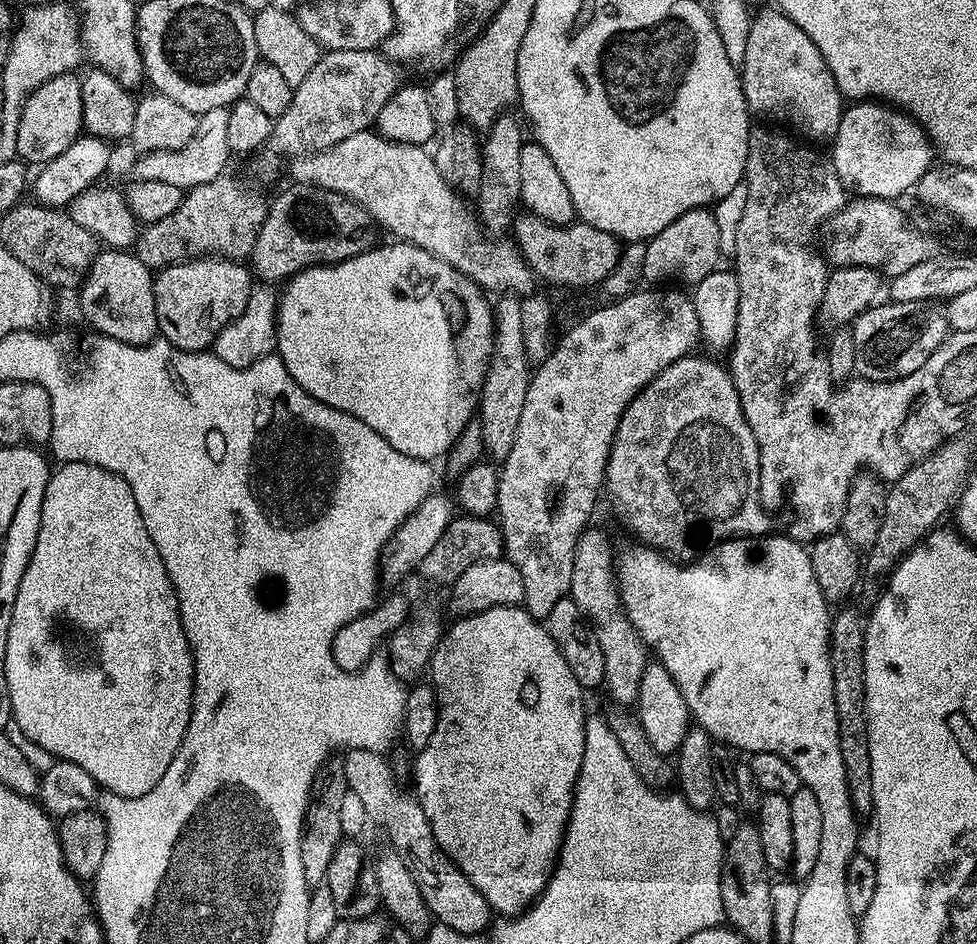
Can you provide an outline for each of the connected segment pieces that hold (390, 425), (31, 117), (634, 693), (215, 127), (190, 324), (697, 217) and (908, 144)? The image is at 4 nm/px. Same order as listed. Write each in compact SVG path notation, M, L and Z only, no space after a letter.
M403 242L391 243L381 243L369 248L367 252L351 256L349 260L337 264L321 264L315 268L308 268L305 272L297 272L291 277L283 285L284 293L281 291L278 296L276 352L286 370L294 378L294 382L298 382L298 386L302 386L302 390L306 390L318 402L366 422L366 426L370 426L370 430L386 438L386 442L390 442L394 450L415 460L432 462L435 461L435 456L447 457L458 434L462 434L464 427L477 415L480 391L484 385L484 376L488 372L488 361L492 358L492 343L496 337L496 323L492 320L494 308L484 289L466 274L426 254L426 250L418 246Z
M67 72L47 80L28 97L22 110L22 122L18 122L17 157L29 165L43 166L58 158L66 146L70 146L82 134L82 86L79 75Z
M589 526L578 538L578 546L574 550L574 575L570 578L570 599L578 606L578 610L588 621L594 638L598 638L598 646L602 646L602 659L606 661L606 674L604 675L603 687L608 688L612 695L613 705L632 706L640 697L642 686L642 674L650 663L649 653L640 641L640 635L634 630L634 626L628 621L624 612L624 606L620 598L620 589L614 579L614 552L608 549L608 536L600 528Z
M219 108L203 113L196 125L194 138L186 142L178 150L169 152L145 152L139 157L136 164L137 180L149 180L150 182L166 182L170 186L178 186L185 190L194 186L202 186L202 182L214 182L214 178L225 175L230 159L228 143L226 142L226 126L230 123L228 108Z
M219 256L183 260L180 264L159 269L154 276L159 335L183 352L207 353L222 329L246 310L246 302L250 302L254 291L252 280L253 273L243 263Z
M709 207L695 208L680 215L665 230L647 241L642 278L646 282L676 280L694 286L717 269L721 256L715 213Z
M852 102L843 109L838 132L830 141L832 156L830 163L838 178L849 193L863 198L873 196L879 200L895 201L903 192L911 193L918 178L922 178L932 167L934 149L924 127L912 119L907 112L884 102Z

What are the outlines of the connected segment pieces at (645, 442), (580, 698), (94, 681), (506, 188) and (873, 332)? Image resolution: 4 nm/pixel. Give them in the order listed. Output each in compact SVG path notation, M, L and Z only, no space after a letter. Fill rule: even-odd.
M697 354L683 356L670 366L663 368L640 393L635 396L625 412L620 416L620 424L616 427L616 438L612 441L612 449L608 451L608 469L604 475L606 492L616 499L628 528L637 536L639 543L651 546L661 554L672 558L684 558L691 550L692 544L700 544L703 540L723 542L733 538L763 538L773 531L769 509L760 501L760 455L758 442L754 432L742 414L742 402L738 398L738 390L732 381L732 374L723 363L715 364L712 360L703 360Z
M498 606L488 608L484 612L464 614L452 625L443 629L440 641L432 652L430 665L430 683L436 690L438 706L438 722L434 726L434 734L430 734L430 742L415 753L416 756L416 789L414 795L420 801L422 810L428 819L430 830L438 842L438 846L449 858L470 878L470 882L486 898L488 907L493 913L504 918L518 916L532 907L532 901L544 891L556 867L560 855L560 843L564 840L564 831L570 818L572 799L576 793L578 774L582 766L584 753L584 712L585 689L581 688L578 678L566 666L566 658L562 658L562 650L554 642L547 627L534 619L522 606Z
M61 463L59 467L48 478L38 538L22 574L18 594L14 598L14 610L6 638L6 658L2 661L2 674L8 683L12 720L20 727L22 734L30 738L30 742L42 746L42 750L46 750L56 760L69 760L82 766L82 770L86 770L86 774L90 774L90 778L94 778L105 793L122 798L138 798L158 786L158 778L166 774L166 766L170 766L186 734L186 726L192 717L192 654L180 621L176 589L173 588L166 574L166 566L146 530L146 522L142 522L138 502L134 502L134 494L128 483L121 476L93 464Z
M511 114L501 115L496 123L486 132L482 140L482 155L484 158L484 173L480 179L478 201L478 216L483 227L489 233L500 234L509 227L514 216L512 210L520 204L522 146L526 143L526 132L520 129L520 124Z
M915 300L914 302L877 303L867 308L861 316L852 321L850 327L854 334L854 362L856 376L862 380L897 380L914 374L938 346L950 335L948 318L939 307L931 303Z

